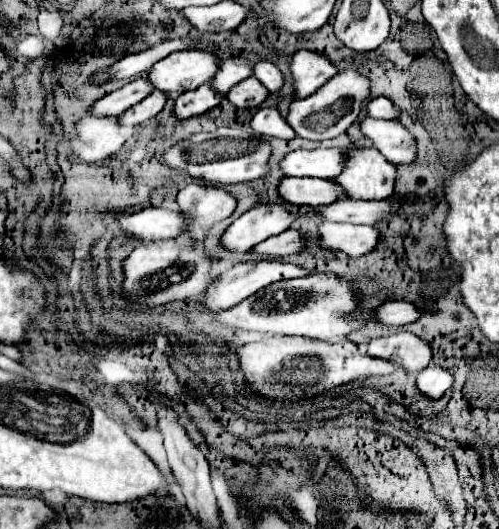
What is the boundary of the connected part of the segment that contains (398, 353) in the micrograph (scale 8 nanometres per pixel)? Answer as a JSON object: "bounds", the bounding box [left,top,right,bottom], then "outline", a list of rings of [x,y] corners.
{"bounds":[367,333,431,373],"outline":[[[395,333],[389,337],[373,339],[369,343],[367,355],[389,359],[401,365],[407,373],[421,371],[431,363],[429,345],[419,337],[415,337],[413,333]]]}

